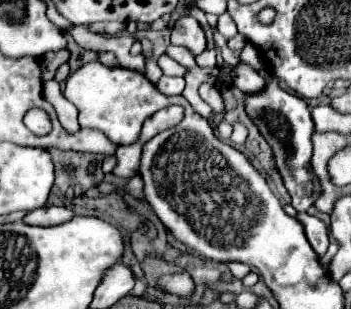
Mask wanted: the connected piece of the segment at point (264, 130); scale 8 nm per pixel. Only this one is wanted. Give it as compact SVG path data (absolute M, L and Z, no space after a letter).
M263 67L259 75L263 75L265 79L265 87L257 93L245 95L245 111L259 129L259 133L265 137L269 147L273 149L277 171L283 177L283 183L291 195L291 205L297 211L307 211L313 203L313 193L315 193L315 173L309 169L309 157L313 151L311 145L313 121L309 107L301 97L283 91L279 87L279 79L267 67Z

